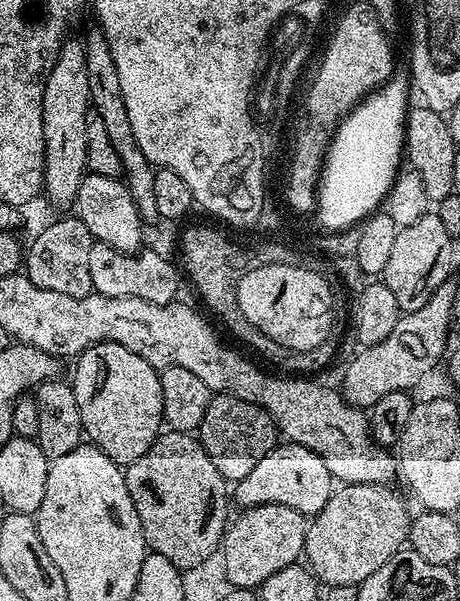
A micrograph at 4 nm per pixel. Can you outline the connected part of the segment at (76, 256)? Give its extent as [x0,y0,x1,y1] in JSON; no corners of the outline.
[25,218,93,299]

